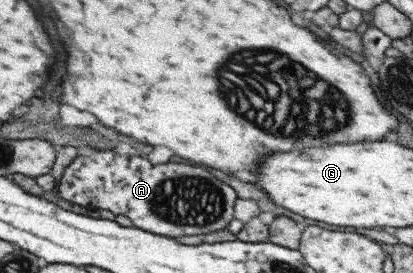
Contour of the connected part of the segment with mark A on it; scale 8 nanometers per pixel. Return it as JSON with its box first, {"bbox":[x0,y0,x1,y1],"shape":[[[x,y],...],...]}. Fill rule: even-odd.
{"bbox":[57,149,235,237],"shape":[[[92,149],[89,156],[76,155],[64,168],[57,180],[57,192],[71,202],[87,209],[102,208],[112,214],[122,214],[131,220],[134,227],[152,234],[177,237],[206,234],[226,228],[233,218],[235,190],[210,172],[196,166],[176,162],[151,164],[146,157],[114,153],[113,150]]]}

